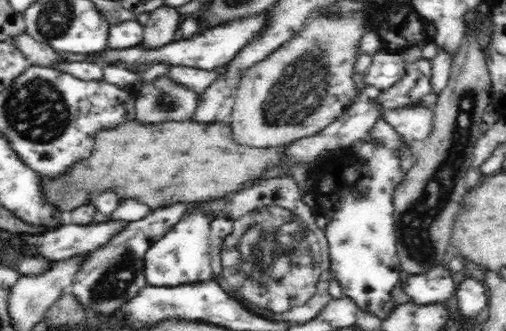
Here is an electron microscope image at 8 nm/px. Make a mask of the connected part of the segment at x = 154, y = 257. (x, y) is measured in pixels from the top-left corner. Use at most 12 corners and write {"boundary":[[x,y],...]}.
{"boundary":[[190,210],[150,245],[148,285],[213,279],[212,216]]}

